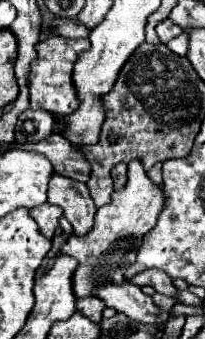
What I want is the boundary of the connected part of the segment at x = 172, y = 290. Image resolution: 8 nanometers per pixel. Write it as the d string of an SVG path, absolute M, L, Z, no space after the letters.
M158 269L142 271L140 275L136 275L136 277L130 279L130 281L136 283L136 285L150 285L150 287L154 287L158 293L168 295L168 297L172 297L174 301L178 301L178 289L174 287L172 279L170 279L166 273L158 271Z

